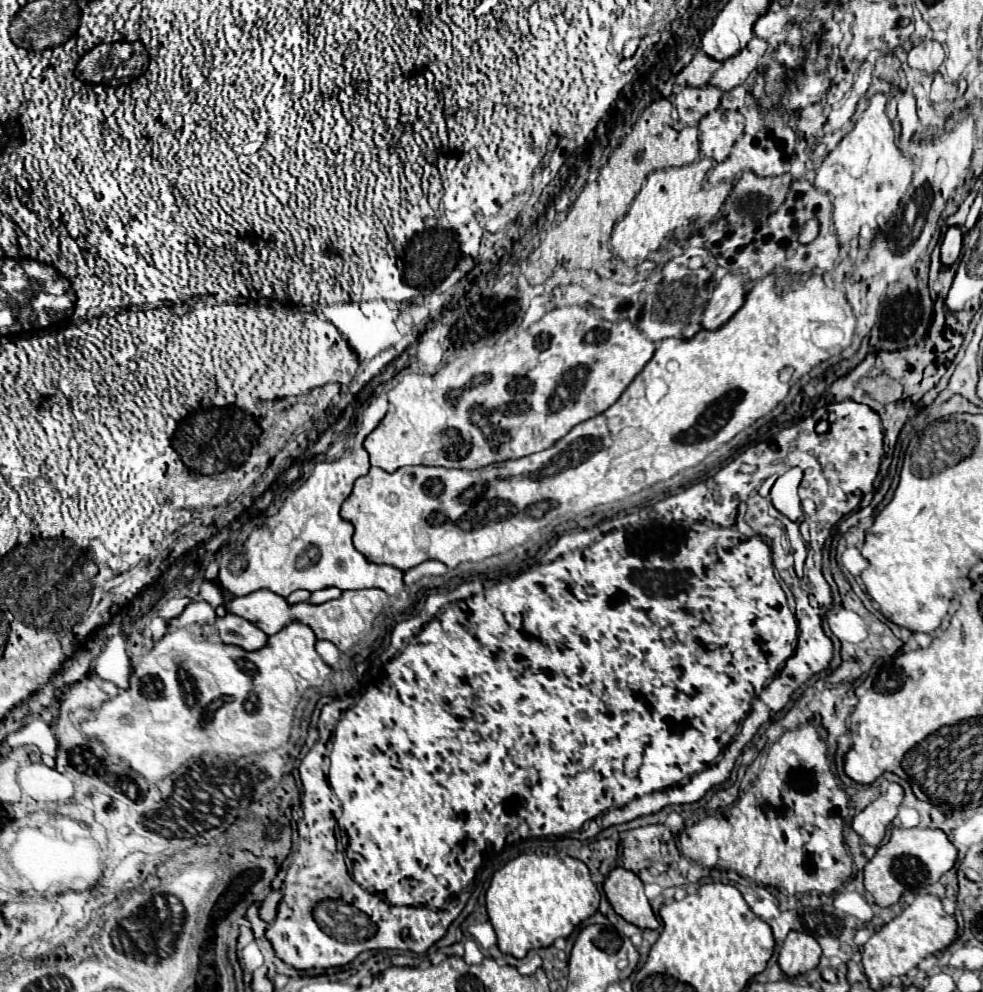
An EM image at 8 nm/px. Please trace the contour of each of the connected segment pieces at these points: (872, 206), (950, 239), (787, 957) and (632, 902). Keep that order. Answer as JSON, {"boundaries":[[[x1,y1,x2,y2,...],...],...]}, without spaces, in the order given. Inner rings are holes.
{"boundaries":[[[875,94,871,98,869,108,863,112,855,128,835,150,829,152,815,178,815,186,833,196,833,218,841,244,857,238,863,224,877,230,877,220,889,220,911,184,915,164,895,146,895,132,885,114,885,104,885,94]],[[951,226,941,242,941,266,949,268,961,254,961,232,957,226]],[[789,932,779,952,779,966,787,976,799,976,819,964,821,946,805,932]],[[615,868,607,876,603,890,613,910,639,928,657,928,659,922,643,892,641,878,625,868]]]}

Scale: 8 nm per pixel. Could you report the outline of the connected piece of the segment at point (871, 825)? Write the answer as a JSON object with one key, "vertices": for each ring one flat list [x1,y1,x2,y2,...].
{"vertices":[[891,784,885,794,881,794,875,802,871,802,865,810,861,810,853,818,853,830,871,846,879,846,887,826,897,816,899,804,903,800,905,792,899,784]]}

